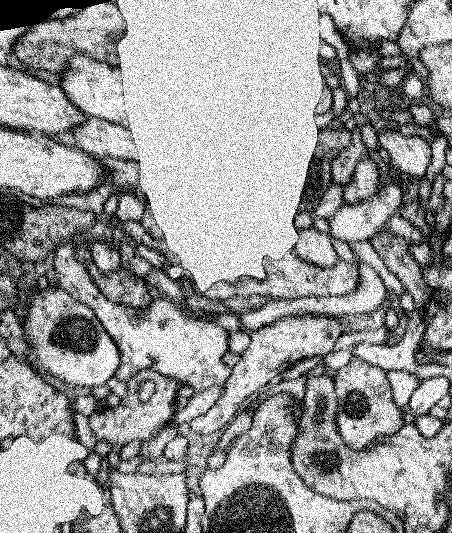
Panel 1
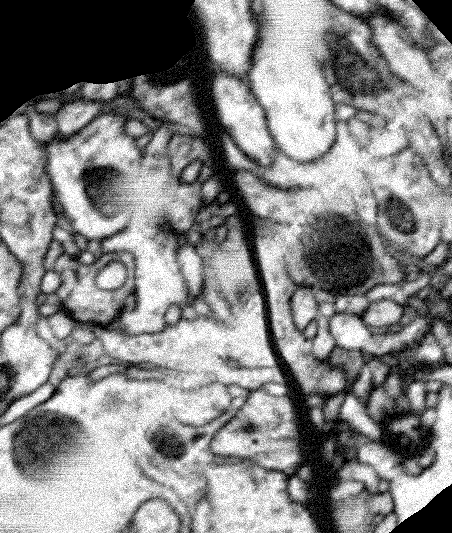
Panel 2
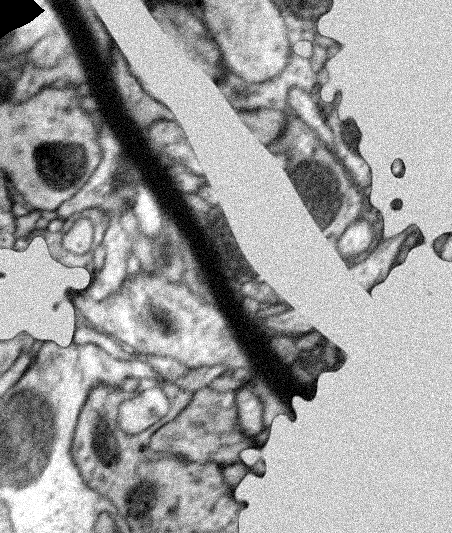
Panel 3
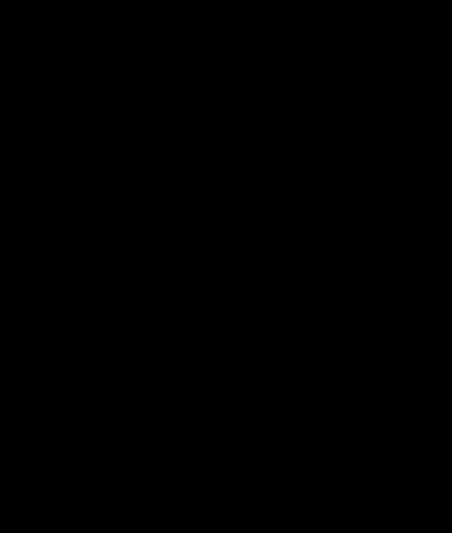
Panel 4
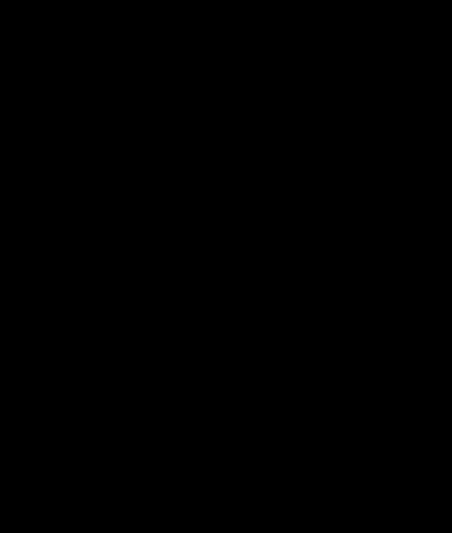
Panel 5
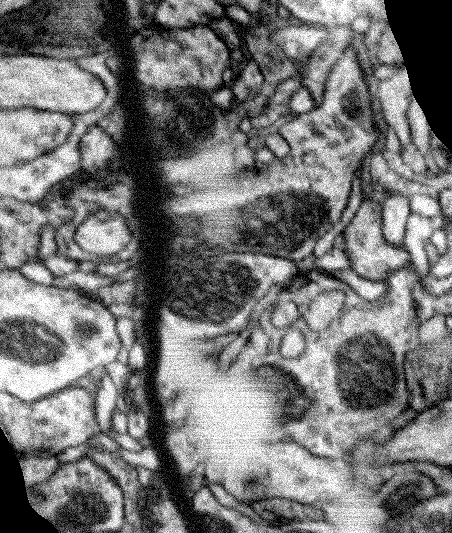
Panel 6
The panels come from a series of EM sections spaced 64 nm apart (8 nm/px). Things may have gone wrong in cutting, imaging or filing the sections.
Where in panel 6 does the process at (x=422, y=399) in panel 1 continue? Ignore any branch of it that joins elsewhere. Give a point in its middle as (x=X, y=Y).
(x=397, y=209)

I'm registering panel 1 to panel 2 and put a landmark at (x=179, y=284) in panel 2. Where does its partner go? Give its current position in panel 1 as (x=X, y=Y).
(x=198, y=336)

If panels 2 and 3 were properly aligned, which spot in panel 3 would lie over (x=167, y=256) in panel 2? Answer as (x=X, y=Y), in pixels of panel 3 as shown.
(x=130, y=213)

